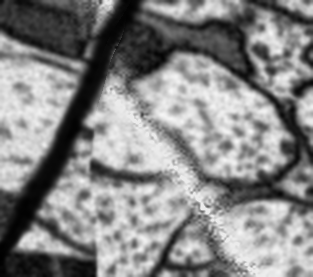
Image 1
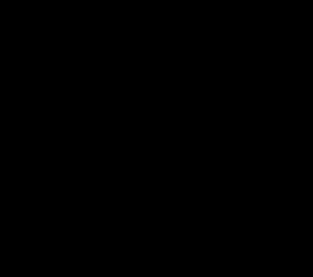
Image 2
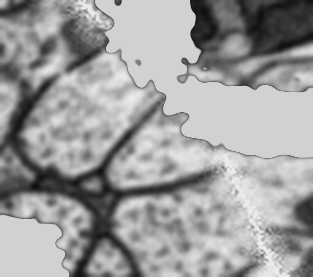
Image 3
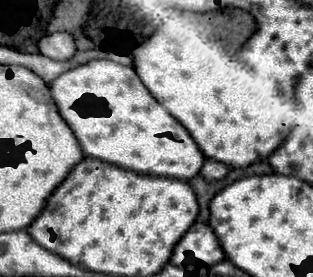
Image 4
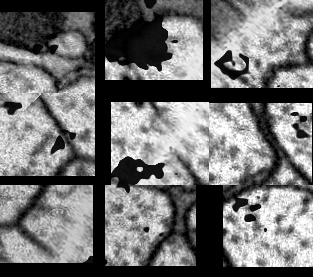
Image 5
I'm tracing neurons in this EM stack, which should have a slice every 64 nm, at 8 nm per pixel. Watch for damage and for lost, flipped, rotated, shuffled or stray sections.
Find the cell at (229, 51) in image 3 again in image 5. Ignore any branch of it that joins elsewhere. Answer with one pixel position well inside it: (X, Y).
(71, 44)

